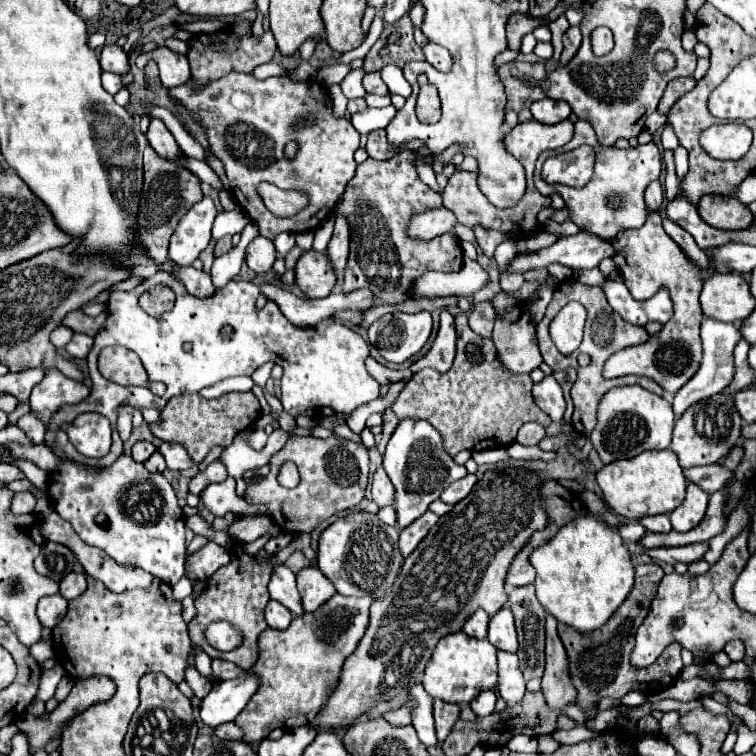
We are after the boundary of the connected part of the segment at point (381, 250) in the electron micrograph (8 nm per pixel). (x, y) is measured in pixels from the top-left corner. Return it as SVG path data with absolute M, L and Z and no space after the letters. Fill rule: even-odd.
M401 151L387 161L367 159L347 183L335 209L337 213L343 213L351 225L351 249L343 281L345 293L367 287L381 301L401 303L411 281L423 271L458 271L461 268L463 253L454 232L433 237L431 241L415 241L415 237L407 237L407 225L411 223L409 219L413 213L443 205L441 195L419 179L417 159L419 155L413 151Z

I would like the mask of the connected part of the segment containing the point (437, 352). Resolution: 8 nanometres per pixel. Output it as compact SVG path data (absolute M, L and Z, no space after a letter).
M441 311L441 327L439 327L439 333L437 333L437 339L433 343L433 347L429 349L429 353L425 357L421 357L419 361L415 361L409 369L413 373L425 369L425 367L431 367L439 373L445 373L453 359L455 359L455 323L453 323L453 315L449 311Z

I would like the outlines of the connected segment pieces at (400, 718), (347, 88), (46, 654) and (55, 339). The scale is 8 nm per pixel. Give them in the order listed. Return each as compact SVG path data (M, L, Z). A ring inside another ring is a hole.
M409 707L403 709L391 709L391 713L383 715L391 725L409 725L411 723L411 713Z
M353 69L349 71L349 75L341 81L341 91L347 99L357 99L357 97L365 97L367 91L363 89L361 85L361 79L363 79L365 71L363 69Z
M39 641L29 647L29 653L31 653L31 657L35 657L37 663L43 663L45 659L53 657L53 645L49 641Z
M59 325L59 327L51 333L51 343L53 343L57 349L61 349L61 347L65 347L65 345L71 341L71 337L73 337L73 329L67 329L65 325Z

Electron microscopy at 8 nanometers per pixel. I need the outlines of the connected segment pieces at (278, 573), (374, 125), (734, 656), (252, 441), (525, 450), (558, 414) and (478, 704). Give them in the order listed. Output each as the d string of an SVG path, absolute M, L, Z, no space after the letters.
M277 565L273 569L271 581L269 581L269 595L271 599L283 603L291 613L295 615L303 613L301 597L295 587L295 573L287 565Z
M387 105L383 109L365 109L361 113L355 113L351 117L351 123L353 127L363 135L363 133L371 133L375 129L383 129L389 125L389 121L393 119L395 115L395 107L393 105Z
M731 641L731 643L727 643L723 651L729 655L731 661L743 661L743 657L745 657L745 647L743 647L741 641Z
M255 429L255 431L251 431L251 435L249 435L249 445L251 445L253 449L261 451L261 449L265 447L265 443L267 443L267 433L265 433L263 429Z
M513 442L506 447L506 451L511 458L516 460L554 460L557 457L556 452L545 452L538 446L523 446L517 442Z
M553 375L545 377L541 383L537 383L533 387L533 397L535 403L555 421L555 423L563 423L563 415L565 415L565 399L561 393L559 383L555 381Z
M483 691L479 693L473 701L471 701L471 709L479 715L479 717L485 717L485 715L491 715L493 709L495 709L495 691Z

